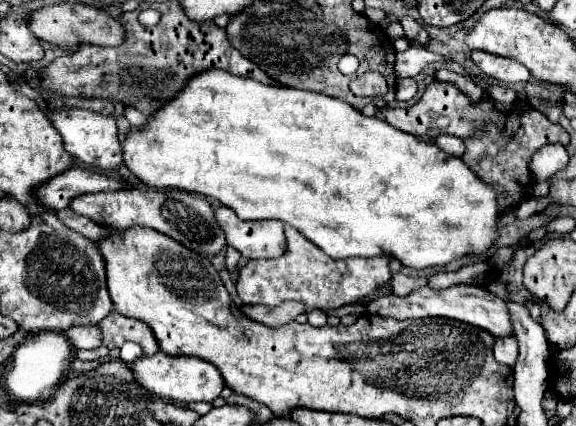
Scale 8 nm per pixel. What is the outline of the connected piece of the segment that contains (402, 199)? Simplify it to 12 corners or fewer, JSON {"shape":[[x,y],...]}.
{"shape":[[191,77],[149,187],[437,269],[497,239],[459,157],[317,91]]}

